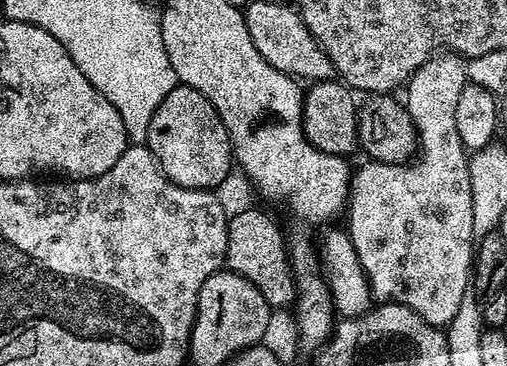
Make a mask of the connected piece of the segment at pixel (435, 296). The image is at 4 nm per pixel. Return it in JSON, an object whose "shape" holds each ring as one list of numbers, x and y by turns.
{"shape":[[452,52,429,57,410,76,404,86,404,104,418,132,420,152,404,165,367,160,366,165,357,166,350,178,350,199,344,210,344,229,359,255,364,275,368,275,371,294,379,302,408,307,439,327,449,325,460,311,460,299,472,285,475,259,470,159,460,143,460,131,456,131,456,106,466,84,466,61]]}

